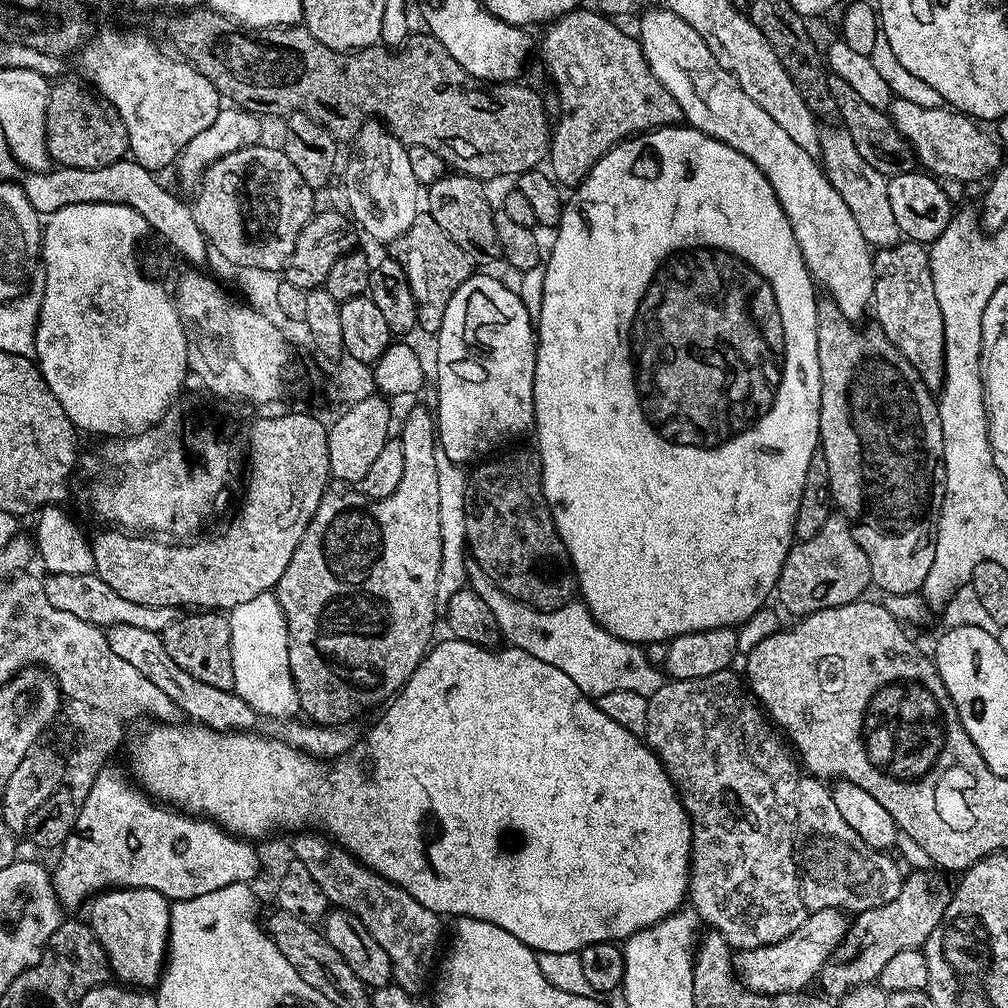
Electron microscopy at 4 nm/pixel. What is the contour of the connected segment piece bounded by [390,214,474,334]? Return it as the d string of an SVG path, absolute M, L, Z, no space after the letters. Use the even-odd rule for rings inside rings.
M424 214L417 223L410 226L397 240L391 241L391 259L397 260L406 270L406 278L410 282L410 290L414 294L416 303L416 323L419 331L435 334L442 326L442 318L446 318L446 306L450 306L450 298L454 298L454 290L462 286L474 275L473 261L467 252L464 252L434 222L434 218ZM472 263L472 264L471 264Z

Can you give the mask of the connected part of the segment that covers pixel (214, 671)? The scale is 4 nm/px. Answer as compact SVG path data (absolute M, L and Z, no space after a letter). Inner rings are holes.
M192 610L189 616L177 615L170 626L160 633L166 646L166 654L186 670L198 682L206 682L206 686L215 686L227 692L234 689L234 658L230 650L230 626L228 616L216 610Z

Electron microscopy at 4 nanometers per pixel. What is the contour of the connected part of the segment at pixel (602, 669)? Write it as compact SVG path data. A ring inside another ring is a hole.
M479 570L471 573L470 586L480 593L482 602L494 610L494 618L509 645L531 652L539 660L547 660L550 666L564 669L584 692L599 694L630 690L651 694L660 688L661 669L652 668L651 658L644 657L645 649L641 645L629 644L627 640L612 636L610 630L606 630L593 618L587 604L573 602L555 610L532 608L529 604L507 596L486 573Z

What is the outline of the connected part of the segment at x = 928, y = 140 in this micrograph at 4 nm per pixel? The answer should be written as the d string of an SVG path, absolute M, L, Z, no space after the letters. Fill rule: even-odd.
M896 98L891 101L890 115L892 123L911 144L921 167L945 181L965 180L968 184L974 183L975 180L984 182L1002 163L1001 145L991 136L992 141L980 129L983 127L963 112L957 112L947 106L924 108L909 100Z

